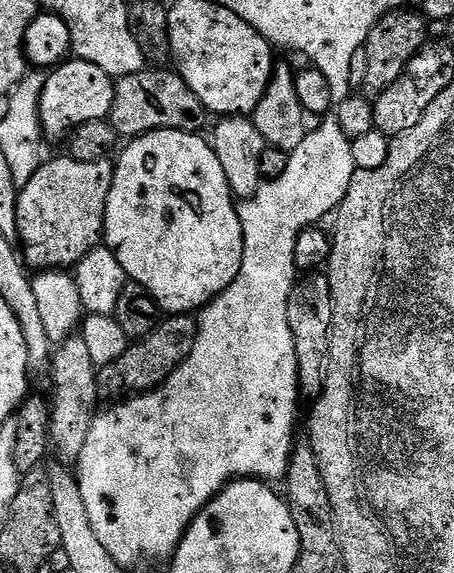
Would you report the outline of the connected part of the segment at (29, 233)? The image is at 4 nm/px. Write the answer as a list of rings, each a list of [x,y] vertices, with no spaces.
[[[49,157],[42,162],[35,177],[20,188],[17,239],[23,248],[24,262],[30,268],[37,271],[73,269],[99,246],[105,233],[105,210],[111,193],[113,168],[109,159],[75,161],[68,157]]]

